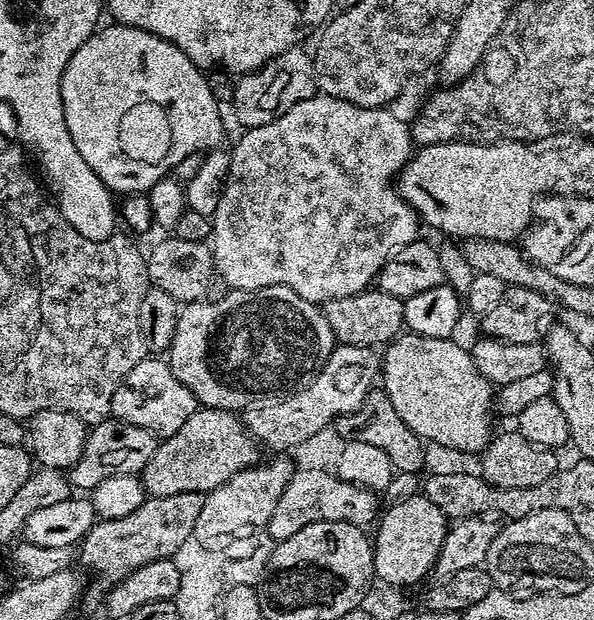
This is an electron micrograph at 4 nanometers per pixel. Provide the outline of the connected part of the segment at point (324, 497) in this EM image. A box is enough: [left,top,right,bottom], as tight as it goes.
[266,468,382,542]

